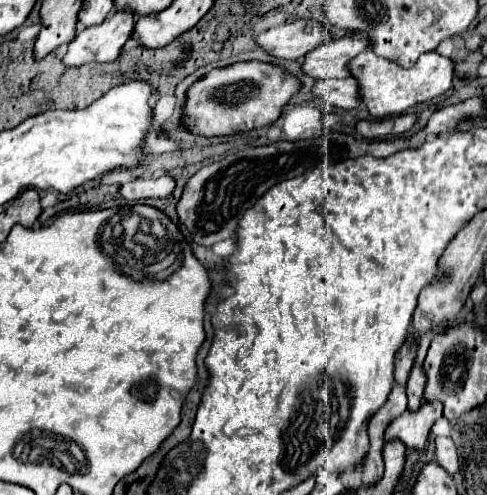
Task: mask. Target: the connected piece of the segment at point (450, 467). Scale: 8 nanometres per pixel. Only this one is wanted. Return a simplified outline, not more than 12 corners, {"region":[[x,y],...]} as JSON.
{"region":[[436,437],[436,463],[454,475],[458,455],[450,437]]}

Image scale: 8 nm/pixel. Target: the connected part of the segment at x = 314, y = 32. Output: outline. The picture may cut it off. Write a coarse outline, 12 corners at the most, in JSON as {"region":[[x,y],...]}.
{"region":[[320,21],[268,29],[256,45],[276,59],[302,59],[330,39]]}

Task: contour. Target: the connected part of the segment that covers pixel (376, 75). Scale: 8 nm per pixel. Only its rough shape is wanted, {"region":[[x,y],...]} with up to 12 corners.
{"region":[[366,49],[350,61],[372,117],[448,91],[454,63],[430,51],[402,69]]}

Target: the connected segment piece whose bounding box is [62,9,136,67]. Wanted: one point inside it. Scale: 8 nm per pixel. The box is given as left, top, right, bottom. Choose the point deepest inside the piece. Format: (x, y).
(103, 43)

